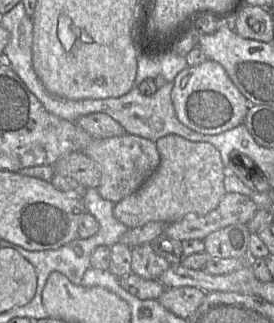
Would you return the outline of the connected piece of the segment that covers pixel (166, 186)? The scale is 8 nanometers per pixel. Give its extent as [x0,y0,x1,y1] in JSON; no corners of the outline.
[114,134,227,229]

